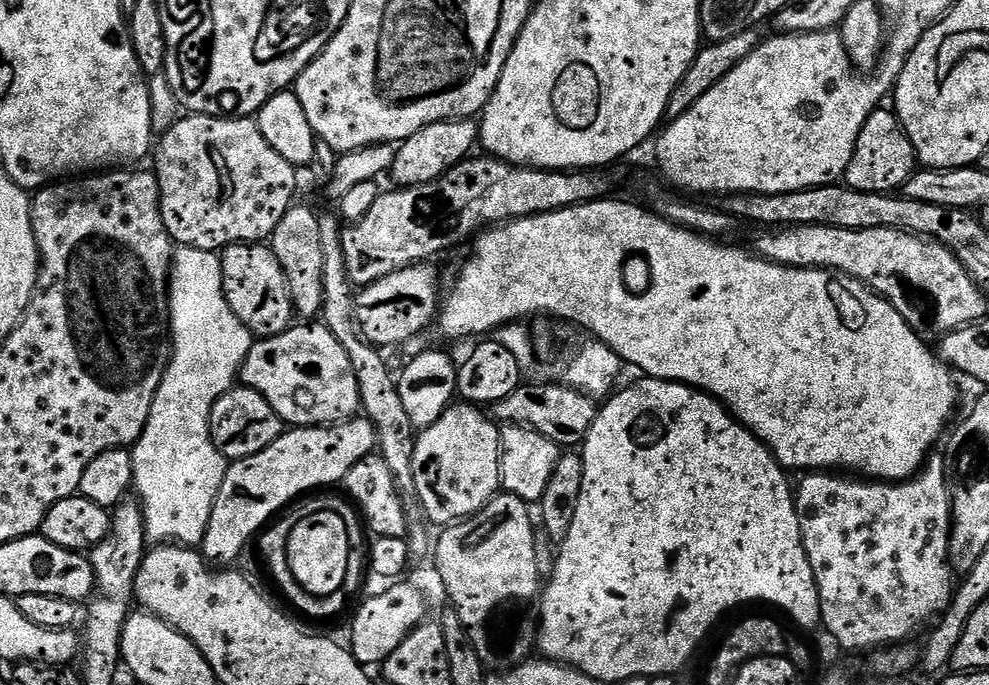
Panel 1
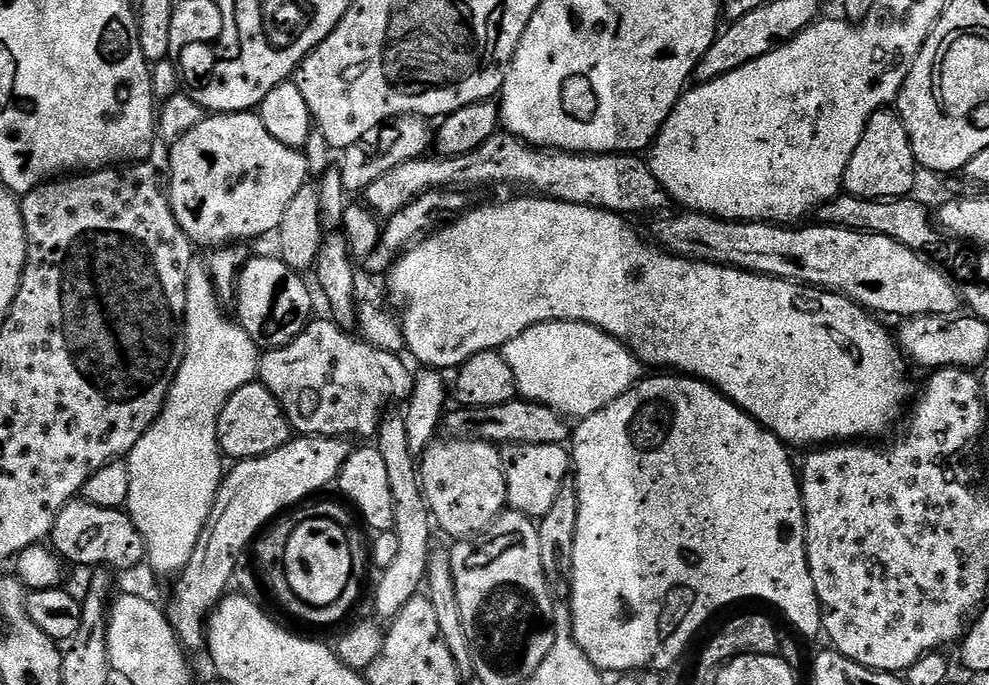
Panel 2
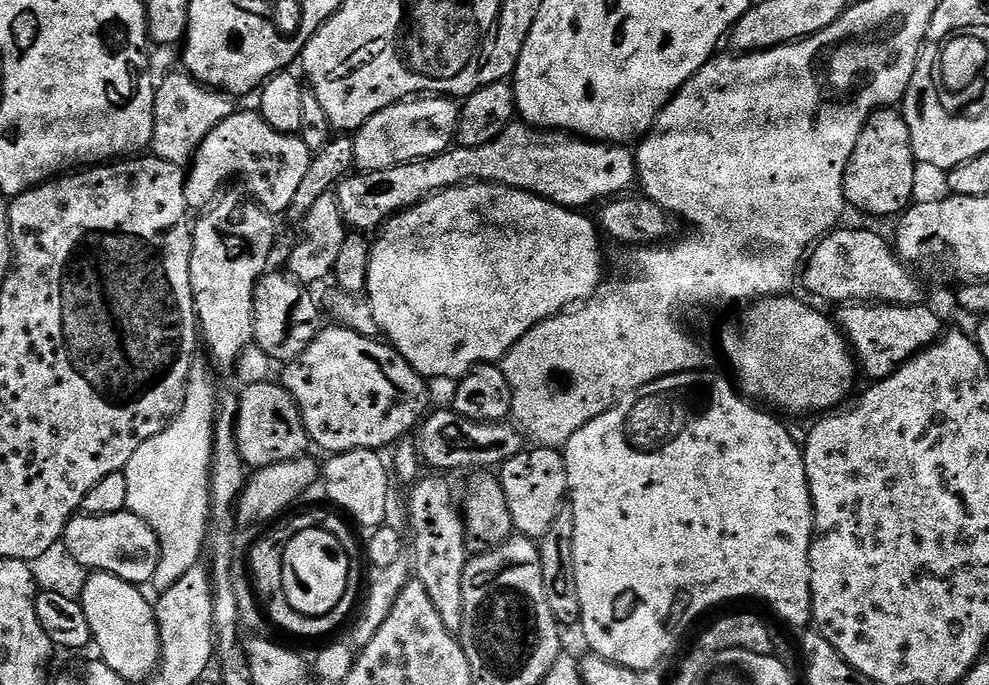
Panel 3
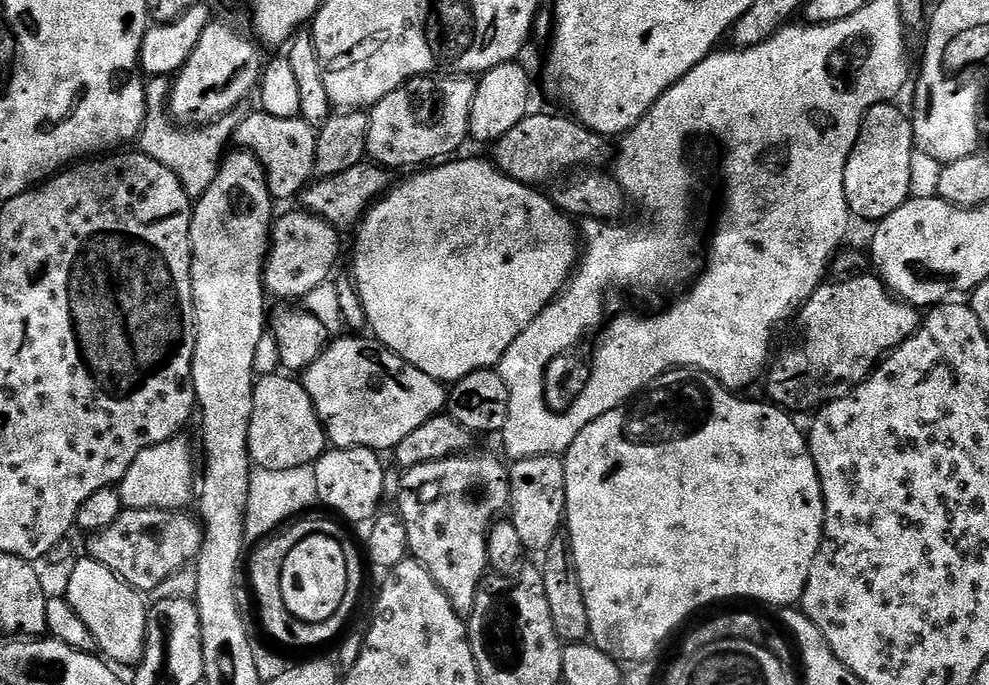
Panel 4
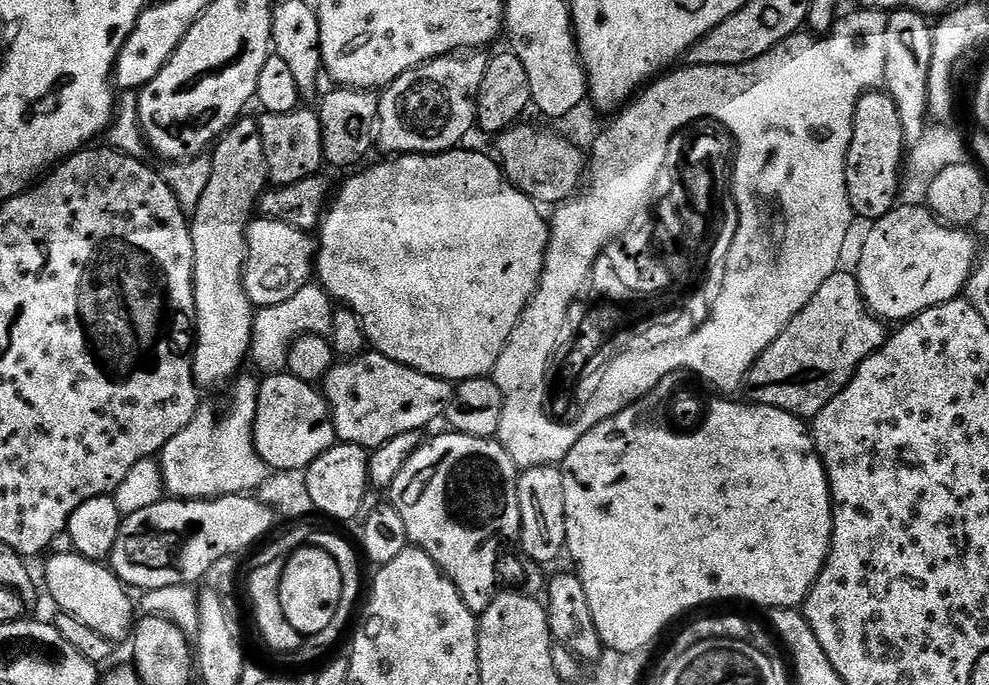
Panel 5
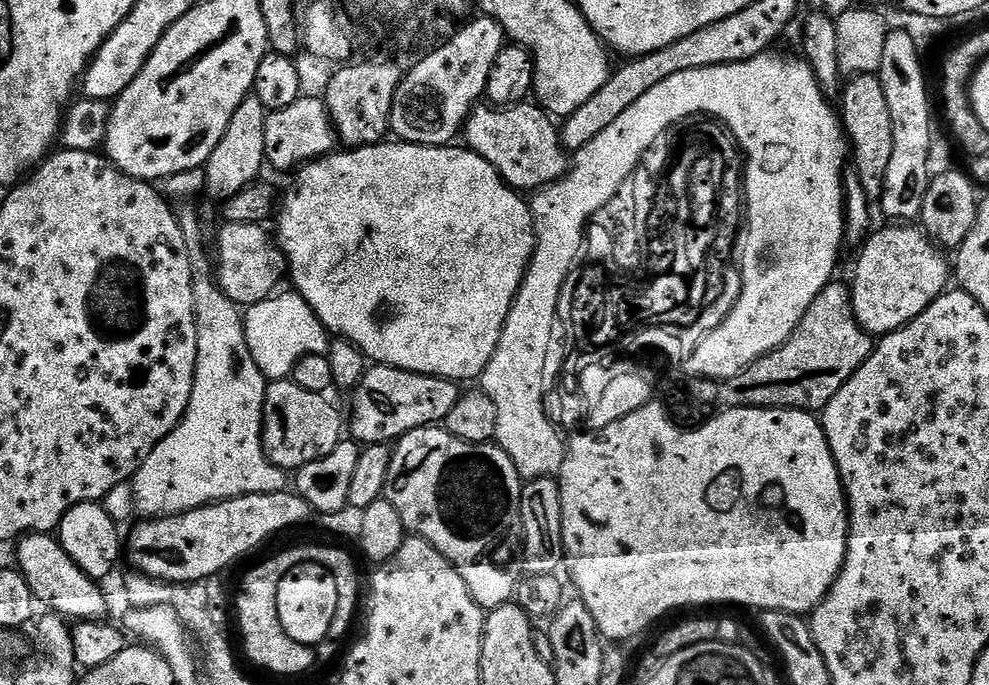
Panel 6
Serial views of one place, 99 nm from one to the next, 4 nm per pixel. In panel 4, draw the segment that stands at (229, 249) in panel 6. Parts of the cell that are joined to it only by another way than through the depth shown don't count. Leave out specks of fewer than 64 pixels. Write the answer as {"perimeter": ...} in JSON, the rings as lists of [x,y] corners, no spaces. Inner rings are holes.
{"perimeter":[[[290,212],[275,219],[269,241],[268,258],[264,266],[264,289],[272,297],[297,298],[302,300],[308,296],[315,286],[327,283],[340,254],[341,233],[329,226],[324,220],[305,212]]]}

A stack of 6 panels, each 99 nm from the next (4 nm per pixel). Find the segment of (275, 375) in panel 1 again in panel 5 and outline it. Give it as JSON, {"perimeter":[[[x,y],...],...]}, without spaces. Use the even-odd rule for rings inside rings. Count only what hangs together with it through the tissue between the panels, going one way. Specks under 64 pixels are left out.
{"perimeter":[[[365,350],[359,356],[341,359],[333,364],[322,381],[322,395],[328,401],[328,409],[332,411],[337,441],[365,450],[382,446],[390,442],[390,438],[398,438],[398,434],[420,432],[427,424],[434,423],[439,416],[441,419],[448,411],[452,389],[453,385],[449,381],[394,362],[375,350]]]}

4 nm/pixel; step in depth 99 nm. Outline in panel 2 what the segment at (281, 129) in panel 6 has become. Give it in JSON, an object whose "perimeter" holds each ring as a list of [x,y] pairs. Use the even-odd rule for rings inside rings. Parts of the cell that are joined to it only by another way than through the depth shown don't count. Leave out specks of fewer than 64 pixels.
{"perimeter":[[[255,111],[205,115],[193,129],[177,138],[171,148],[166,180],[170,185],[167,194],[172,213],[193,245],[200,247],[201,244],[207,250],[236,246],[244,242],[240,240],[256,240],[271,232],[273,235],[298,190],[310,180],[303,151],[282,146],[282,142],[262,126],[262,118]]]}

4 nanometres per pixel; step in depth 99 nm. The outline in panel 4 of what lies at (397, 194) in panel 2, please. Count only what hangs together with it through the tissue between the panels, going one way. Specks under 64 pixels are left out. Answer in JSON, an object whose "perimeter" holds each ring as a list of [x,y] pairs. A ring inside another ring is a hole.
{"perimeter":[[[533,111],[526,118],[522,118],[522,122],[518,122],[518,126],[514,126],[514,130],[502,134],[502,138],[496,140],[494,145],[494,151],[496,151],[494,163],[503,176],[509,176],[529,186],[544,186],[540,184],[546,183],[547,180],[553,179],[552,181],[555,181],[573,170],[603,169],[605,167],[603,165],[604,159],[607,156],[609,159],[610,156],[608,144],[609,141],[605,137],[598,135],[597,132],[592,132],[585,124],[580,123],[579,120],[571,115],[551,116],[548,112]],[[375,162],[350,166],[350,170],[342,170],[342,174],[313,179],[308,187],[300,193],[298,203],[301,206],[299,205],[299,207],[305,213],[324,220],[334,229],[355,229],[373,203],[393,187],[392,176],[393,173],[389,169],[381,168]]]}

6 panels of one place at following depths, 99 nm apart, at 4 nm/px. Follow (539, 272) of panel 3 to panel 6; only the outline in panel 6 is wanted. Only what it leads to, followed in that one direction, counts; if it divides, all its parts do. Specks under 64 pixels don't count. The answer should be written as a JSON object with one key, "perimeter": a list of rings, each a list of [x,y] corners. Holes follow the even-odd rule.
{"perimeter":[[[381,142],[381,143],[379,143],[379,144],[368,144],[368,145],[366,145],[366,146],[365,146],[365,147],[364,147],[364,148],[353,148],[353,149],[351,149],[351,150],[336,150],[336,151],[333,151],[333,152],[332,152],[332,153],[331,153],[331,155],[327,155],[327,156],[322,156],[322,157],[320,157],[320,159],[318,159],[318,160],[313,160],[313,161],[312,161],[312,163],[311,163],[311,164],[305,164],[305,165],[303,165],[303,167],[301,167],[301,168],[300,168],[300,169],[299,169],[299,171],[297,171],[297,172],[296,172],[296,173],[295,173],[295,176],[296,176],[296,175],[297,175],[297,176],[296,176],[296,185],[294,185],[294,186],[293,186],[293,188],[292,188],[292,189],[290,189],[290,190],[289,190],[289,192],[288,192],[288,193],[286,193],[286,194],[285,194],[285,196],[284,196],[284,193],[283,193],[283,196],[282,196],[282,203],[281,203],[281,204],[280,204],[280,205],[279,205],[279,208],[278,208],[278,220],[279,220],[279,216],[280,216],[280,240],[279,240],[279,239],[278,239],[278,247],[279,247],[279,249],[280,249],[280,251],[281,251],[281,252],[283,252],[283,253],[284,253],[284,257],[285,257],[285,259],[286,259],[286,260],[287,260],[287,275],[288,275],[288,276],[289,276],[289,277],[290,277],[290,280],[291,280],[291,278],[292,278],[292,284],[291,284],[291,287],[292,287],[292,288],[293,288],[293,289],[294,289],[294,290],[295,290],[295,291],[296,291],[296,293],[298,293],[298,294],[299,294],[299,296],[301,296],[301,297],[302,297],[302,298],[306,298],[306,302],[307,302],[307,303],[308,303],[308,305],[309,305],[309,306],[310,306],[310,308],[311,308],[311,309],[312,309],[312,310],[314,310],[314,314],[318,314],[318,318],[319,318],[319,319],[320,319],[320,320],[321,320],[321,322],[323,322],[323,324],[324,324],[324,327],[325,327],[325,328],[327,328],[327,329],[328,329],[328,331],[329,331],[329,333],[332,333],[332,334],[339,334],[339,335],[340,335],[340,336],[341,336],[341,337],[343,337],[343,339],[346,339],[346,340],[349,340],[349,341],[350,341],[350,343],[352,343],[352,344],[356,344],[356,345],[357,345],[357,347],[359,347],[359,348],[360,348],[360,349],[361,349],[361,351],[362,351],[362,352],[363,352],[363,353],[364,353],[364,355],[365,355],[365,356],[366,356],[366,357],[367,357],[367,359],[368,359],[368,360],[369,360],[369,361],[372,361],[372,362],[375,362],[375,363],[376,363],[376,364],[389,364],[389,366],[391,366],[391,367],[392,367],[392,368],[401,368],[401,369],[402,369],[402,370],[406,370],[406,371],[407,371],[407,372],[421,372],[421,373],[422,373],[422,374],[423,374],[423,375],[424,375],[424,376],[440,376],[440,377],[442,377],[442,379],[444,379],[444,380],[450,380],[450,381],[453,381],[453,382],[465,382],[465,381],[464,381],[464,380],[472,380],[472,379],[474,379],[474,378],[475,378],[475,376],[476,376],[476,379],[477,379],[477,378],[480,378],[480,377],[483,377],[483,374],[484,374],[484,372],[485,372],[485,371],[486,371],[486,369],[487,369],[487,368],[488,368],[488,363],[489,363],[489,362],[490,362],[490,358],[491,358],[491,357],[492,357],[492,355],[493,355],[493,354],[494,354],[494,350],[495,350],[495,349],[496,349],[496,347],[497,347],[497,346],[498,346],[498,342],[499,342],[499,341],[500,341],[500,339],[501,339],[501,338],[502,338],[502,330],[503,330],[503,329],[504,329],[504,327],[505,327],[505,326],[506,326],[506,318],[507,318],[507,317],[508,317],[508,315],[509,315],[509,314],[510,314],[510,310],[511,310],[511,309],[512,309],[512,303],[514,303],[514,302],[515,302],[515,300],[516,300],[516,295],[517,295],[517,294],[518,294],[518,290],[519,290],[519,289],[520,289],[520,287],[521,287],[521,286],[522,286],[522,282],[523,282],[523,281],[524,281],[524,275],[525,275],[525,274],[526,274],[526,270],[527,270],[527,269],[528,269],[528,263],[529,263],[529,262],[530,262],[530,261],[531,261],[531,260],[532,260],[532,255],[533,255],[533,254],[534,254],[534,250],[535,250],[535,249],[536,249],[536,223],[534,223],[534,221],[532,221],[532,210],[531,210],[531,207],[530,207],[530,204],[529,204],[529,201],[528,201],[528,200],[527,200],[527,199],[525,199],[525,200],[523,200],[523,198],[522,198],[522,197],[520,197],[520,196],[523,196],[523,195],[521,195],[521,193],[520,193],[520,192],[519,192],[519,191],[516,191],[516,190],[513,190],[513,189],[511,189],[511,188],[509,188],[509,187],[508,187],[508,185],[507,185],[507,184],[505,184],[505,183],[504,183],[504,180],[503,180],[503,178],[502,178],[502,177],[501,177],[501,176],[499,176],[499,175],[498,175],[498,174],[497,174],[497,173],[496,173],[496,171],[495,171],[495,170],[494,170],[494,166],[490,166],[490,162],[486,162],[486,158],[482,158],[482,157],[481,157],[481,156],[479,156],[479,155],[478,155],[478,154],[477,154],[477,152],[473,152],[473,151],[471,151],[471,150],[469,150],[469,149],[468,149],[468,148],[467,148],[467,147],[464,147],[464,146],[461,146],[461,148],[456,148],[456,147],[457,147],[457,146],[445,146],[445,147],[442,147],[442,148],[427,148],[427,146],[426,146],[426,145],[425,145],[425,144],[406,144],[406,143],[403,143],[403,142],[391,142],[391,143],[392,143],[392,144],[388,144],[388,143],[389,143],[389,142]]]}

